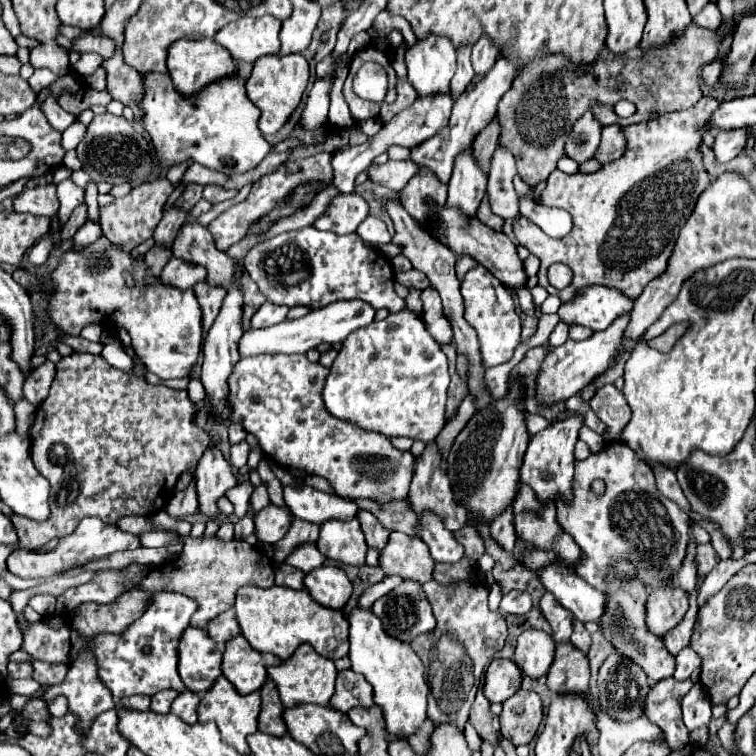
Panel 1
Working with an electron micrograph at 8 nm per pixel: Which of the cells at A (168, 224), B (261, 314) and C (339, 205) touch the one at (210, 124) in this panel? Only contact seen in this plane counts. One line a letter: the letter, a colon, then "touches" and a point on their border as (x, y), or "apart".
A: apart
B: apart
C: apart

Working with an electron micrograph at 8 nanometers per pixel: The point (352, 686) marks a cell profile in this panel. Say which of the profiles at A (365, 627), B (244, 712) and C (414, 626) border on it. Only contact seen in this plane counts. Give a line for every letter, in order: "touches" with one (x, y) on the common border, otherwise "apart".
A: touches (366, 680)
B: apart
C: apart

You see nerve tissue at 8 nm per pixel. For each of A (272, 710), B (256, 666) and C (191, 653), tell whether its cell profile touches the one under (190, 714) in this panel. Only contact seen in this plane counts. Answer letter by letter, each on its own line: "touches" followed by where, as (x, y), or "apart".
A: apart
B: apart
C: touches (193, 691)

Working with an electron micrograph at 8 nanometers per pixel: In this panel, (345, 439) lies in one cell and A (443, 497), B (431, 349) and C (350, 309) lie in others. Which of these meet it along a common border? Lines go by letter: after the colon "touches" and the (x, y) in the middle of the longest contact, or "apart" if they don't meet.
A: touches (412, 478)
B: touches (341, 418)
C: touches (273, 354)

